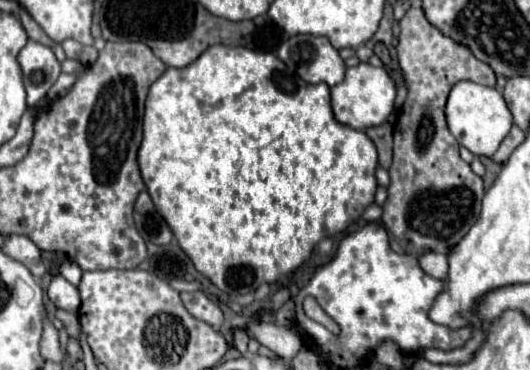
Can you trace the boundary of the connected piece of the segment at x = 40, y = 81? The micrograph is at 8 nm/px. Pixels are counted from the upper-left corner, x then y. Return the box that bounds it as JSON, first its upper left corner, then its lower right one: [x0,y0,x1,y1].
[17,40,61,104]

